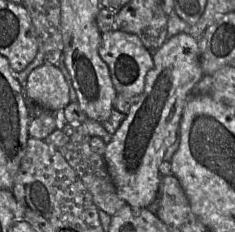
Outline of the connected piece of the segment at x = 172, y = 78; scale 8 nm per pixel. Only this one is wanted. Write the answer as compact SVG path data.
M179 33L167 39L160 48L153 52L152 56L154 66L147 73L144 90L112 135L103 155L118 196L127 205L135 208L147 208L156 198L162 178L159 174L159 166L164 161L166 150L177 138L185 103L192 95L194 86L204 75L200 65L199 39L188 34Z

